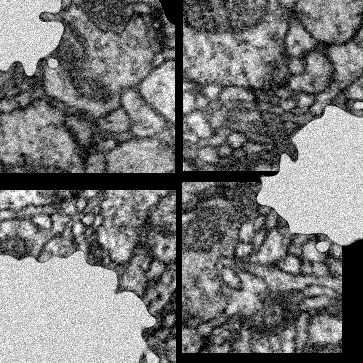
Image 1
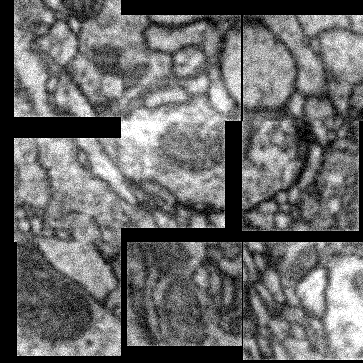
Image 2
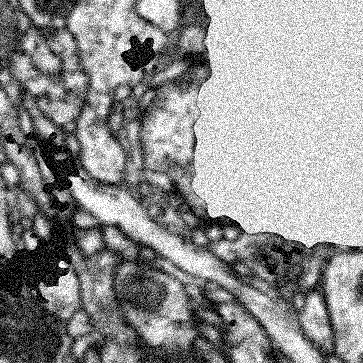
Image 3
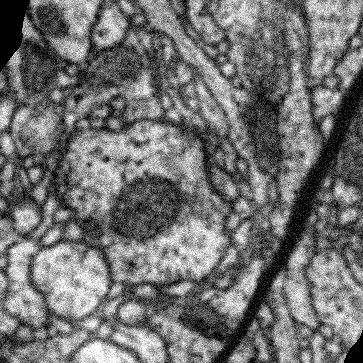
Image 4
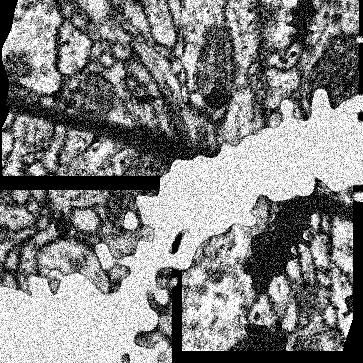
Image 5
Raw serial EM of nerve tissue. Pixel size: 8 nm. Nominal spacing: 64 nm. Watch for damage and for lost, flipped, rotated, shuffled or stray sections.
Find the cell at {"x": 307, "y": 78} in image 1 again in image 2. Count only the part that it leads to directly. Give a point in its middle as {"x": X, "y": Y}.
{"x": 320, "y": 114}

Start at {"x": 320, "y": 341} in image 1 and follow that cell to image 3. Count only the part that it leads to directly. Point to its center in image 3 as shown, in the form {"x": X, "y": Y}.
{"x": 315, "y": 324}

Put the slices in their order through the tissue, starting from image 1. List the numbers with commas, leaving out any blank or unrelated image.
1, 2, 4, 5, 3

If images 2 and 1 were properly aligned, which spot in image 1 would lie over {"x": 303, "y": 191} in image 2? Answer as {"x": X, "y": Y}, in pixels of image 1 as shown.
{"x": 228, "y": 108}

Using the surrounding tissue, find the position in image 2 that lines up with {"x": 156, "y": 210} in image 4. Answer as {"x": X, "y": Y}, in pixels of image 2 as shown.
{"x": 192, "y": 137}

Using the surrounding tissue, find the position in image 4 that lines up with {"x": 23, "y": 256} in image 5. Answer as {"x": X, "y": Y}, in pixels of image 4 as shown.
{"x": 18, "y": 256}

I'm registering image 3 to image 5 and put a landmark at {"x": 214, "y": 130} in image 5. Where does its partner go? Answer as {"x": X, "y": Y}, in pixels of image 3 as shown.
{"x": 134, "y": 264}

